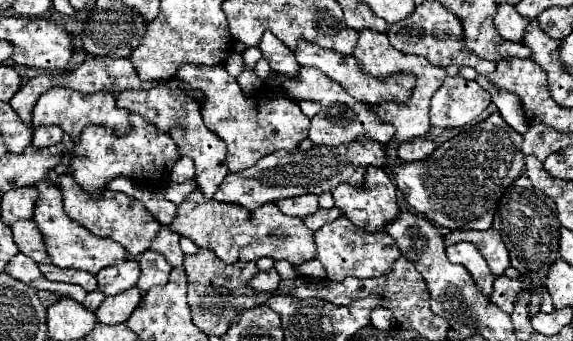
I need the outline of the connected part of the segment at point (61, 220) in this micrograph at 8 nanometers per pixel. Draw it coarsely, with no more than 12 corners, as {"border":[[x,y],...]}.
{"border":[[48,179],[38,191],[34,221],[56,267],[96,275],[128,257],[62,209]]}

